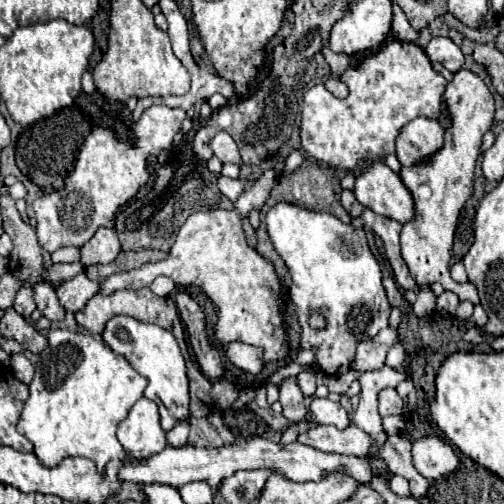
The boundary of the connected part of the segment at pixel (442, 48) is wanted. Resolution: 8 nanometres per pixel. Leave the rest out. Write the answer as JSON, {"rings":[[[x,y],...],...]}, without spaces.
{"rings":[[[432,38],[424,50],[432,62],[444,64],[450,72],[458,72],[464,66],[464,54],[450,38]]]}

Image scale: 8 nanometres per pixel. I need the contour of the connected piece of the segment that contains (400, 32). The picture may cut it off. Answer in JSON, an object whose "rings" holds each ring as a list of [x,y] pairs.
{"rings":[[[394,4],[394,18],[392,18],[392,32],[394,36],[398,36],[400,40],[410,40],[410,42],[416,42],[418,40],[418,32],[410,26],[408,18],[404,16],[402,8]]]}

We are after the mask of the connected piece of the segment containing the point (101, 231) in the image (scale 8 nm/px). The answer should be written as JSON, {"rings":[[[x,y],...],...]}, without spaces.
{"rings":[[[98,228],[92,240],[82,246],[82,264],[108,264],[120,254],[120,242],[114,228]]]}

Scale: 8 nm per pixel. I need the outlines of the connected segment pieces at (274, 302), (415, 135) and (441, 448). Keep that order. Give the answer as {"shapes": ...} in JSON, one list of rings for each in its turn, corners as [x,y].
{"shapes":[[[[266,168],[262,176],[254,180],[254,188],[248,188],[236,200],[234,210],[218,208],[218,210],[194,212],[180,228],[166,260],[144,264],[130,272],[112,274],[100,282],[98,292],[108,296],[118,290],[130,290],[130,288],[140,290],[150,286],[152,280],[160,274],[172,278],[180,286],[200,286],[218,308],[218,324],[214,332],[218,342],[228,344],[240,340],[246,344],[262,346],[266,362],[284,358],[288,354],[288,346],[284,344],[286,338],[282,326],[284,320],[280,312],[284,292],[274,272],[274,266],[266,262],[254,248],[248,246],[242,230],[242,218],[246,218],[252,210],[260,210],[266,204],[274,184],[276,184],[276,172],[272,168]]],[[[416,118],[402,128],[396,140],[396,154],[402,166],[410,168],[422,164],[442,146],[444,146],[444,128],[436,120]]],[[[428,436],[412,444],[412,464],[424,478],[436,480],[458,468],[458,456],[440,438]]]]}

